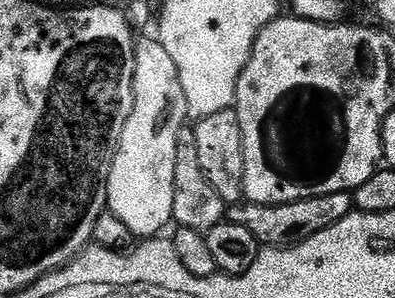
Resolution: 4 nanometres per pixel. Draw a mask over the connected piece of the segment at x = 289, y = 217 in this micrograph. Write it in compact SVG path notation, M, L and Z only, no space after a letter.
M349 191L328 193L320 197L308 197L291 203L251 203L249 201L233 204L228 211L229 222L244 225L252 237L263 248L294 247L316 233L344 221L350 212L355 210L354 197Z

